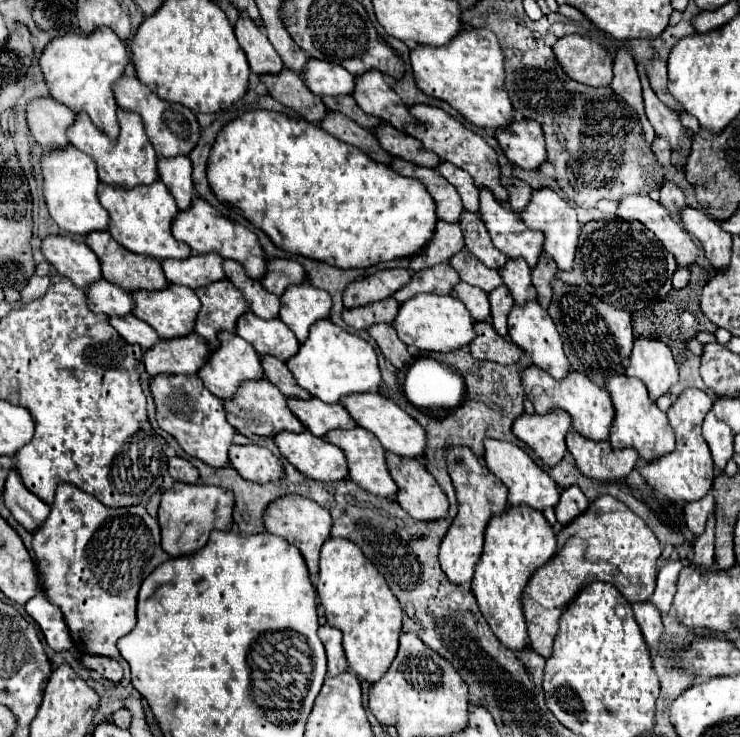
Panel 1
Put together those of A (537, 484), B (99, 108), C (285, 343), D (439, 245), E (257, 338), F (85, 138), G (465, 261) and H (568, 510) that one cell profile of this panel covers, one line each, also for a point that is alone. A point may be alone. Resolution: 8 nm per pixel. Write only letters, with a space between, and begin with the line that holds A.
A
B
C E
D
F
G
H

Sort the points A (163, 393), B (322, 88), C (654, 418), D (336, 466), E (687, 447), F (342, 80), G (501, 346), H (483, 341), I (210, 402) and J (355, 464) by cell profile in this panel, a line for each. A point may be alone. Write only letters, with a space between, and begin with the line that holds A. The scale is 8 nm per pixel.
A I
B F
C
D
E
G H
J

